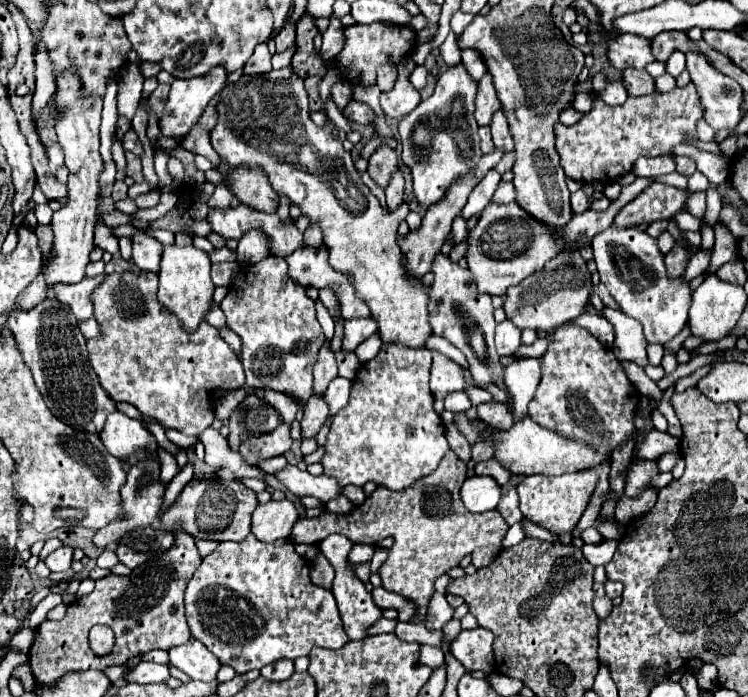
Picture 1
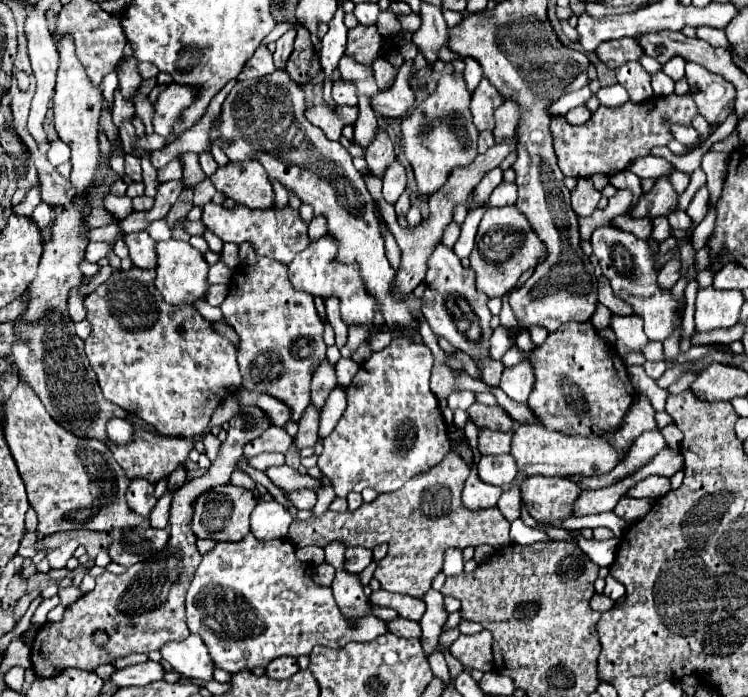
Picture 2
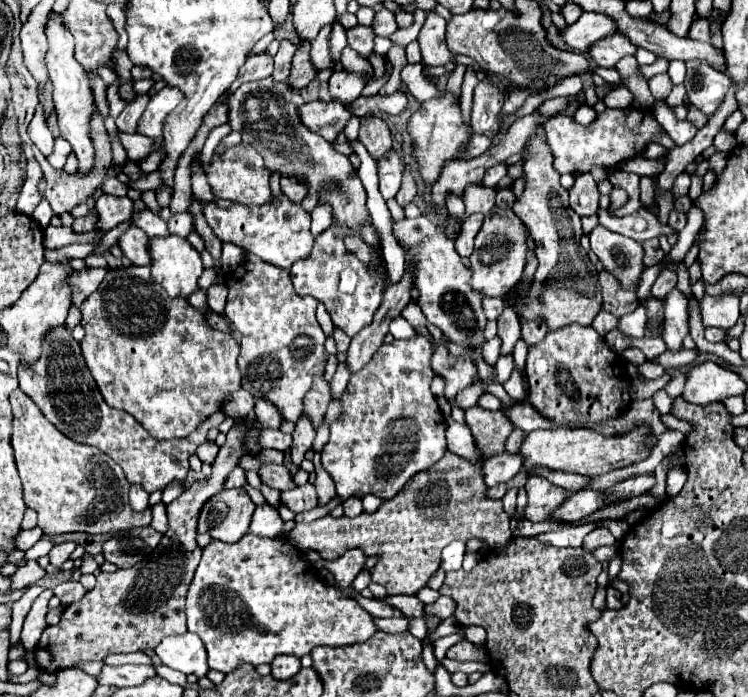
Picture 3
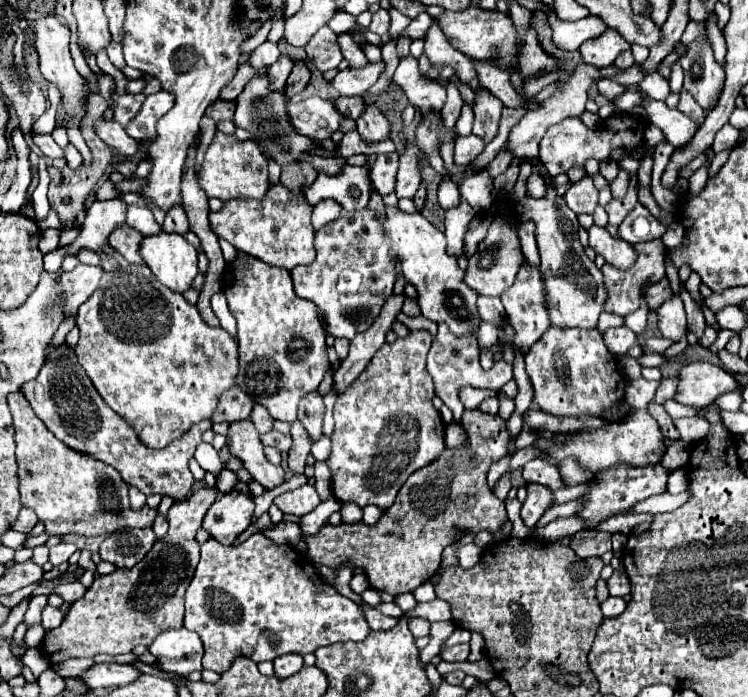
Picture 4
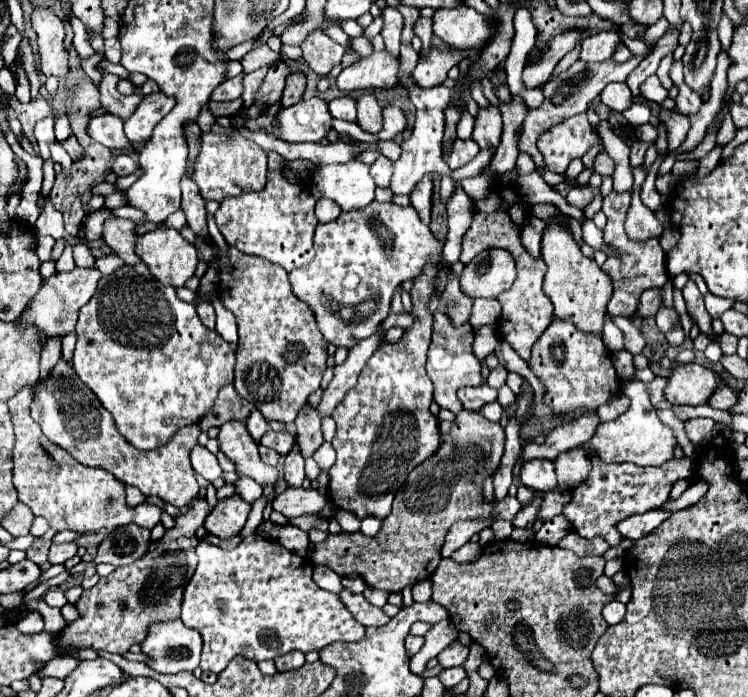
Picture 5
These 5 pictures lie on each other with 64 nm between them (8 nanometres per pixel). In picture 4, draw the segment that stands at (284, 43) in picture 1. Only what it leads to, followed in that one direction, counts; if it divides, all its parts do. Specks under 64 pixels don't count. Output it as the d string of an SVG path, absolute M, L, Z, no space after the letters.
M280 56L278 62L274 62L270 68L268 68L268 86L270 90L284 90L284 84L286 84L286 78L290 76L292 72L292 62L288 56Z

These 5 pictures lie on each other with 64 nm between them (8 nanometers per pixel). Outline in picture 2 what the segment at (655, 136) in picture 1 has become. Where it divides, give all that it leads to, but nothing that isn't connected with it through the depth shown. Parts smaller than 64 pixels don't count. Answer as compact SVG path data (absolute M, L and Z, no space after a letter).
M690 94L684 96L664 96L642 104L626 102L618 108L600 106L592 118L582 126L572 126L564 116L556 116L550 122L550 132L554 138L554 150L558 166L564 176L590 178L596 172L608 176L624 170L640 156L648 156L654 146L666 146L672 140L670 124L690 124L698 114L698 108Z

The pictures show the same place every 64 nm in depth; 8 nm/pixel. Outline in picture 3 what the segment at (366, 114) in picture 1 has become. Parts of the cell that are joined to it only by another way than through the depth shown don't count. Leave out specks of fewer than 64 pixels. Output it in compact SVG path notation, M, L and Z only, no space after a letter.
M312 100L298 108L302 124L306 124L312 132L320 134L328 142L336 140L336 136L344 130L348 120L352 118L350 110L338 102Z

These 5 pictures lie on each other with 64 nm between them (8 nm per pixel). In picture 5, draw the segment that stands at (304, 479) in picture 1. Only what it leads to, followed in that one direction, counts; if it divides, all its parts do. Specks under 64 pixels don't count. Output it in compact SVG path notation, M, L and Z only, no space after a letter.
M226 422L218 432L220 452L224 452L236 466L238 474L254 478L258 484L274 484L278 472L274 466L268 466L260 460L258 444L248 434L244 422Z

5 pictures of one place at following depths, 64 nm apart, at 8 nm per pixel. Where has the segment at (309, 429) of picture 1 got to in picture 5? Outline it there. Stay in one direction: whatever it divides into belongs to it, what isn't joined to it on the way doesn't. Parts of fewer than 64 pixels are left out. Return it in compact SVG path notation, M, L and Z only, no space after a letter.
M298 444L292 448L292 452L284 460L284 478L288 488L300 488L304 482L304 460L298 452Z

